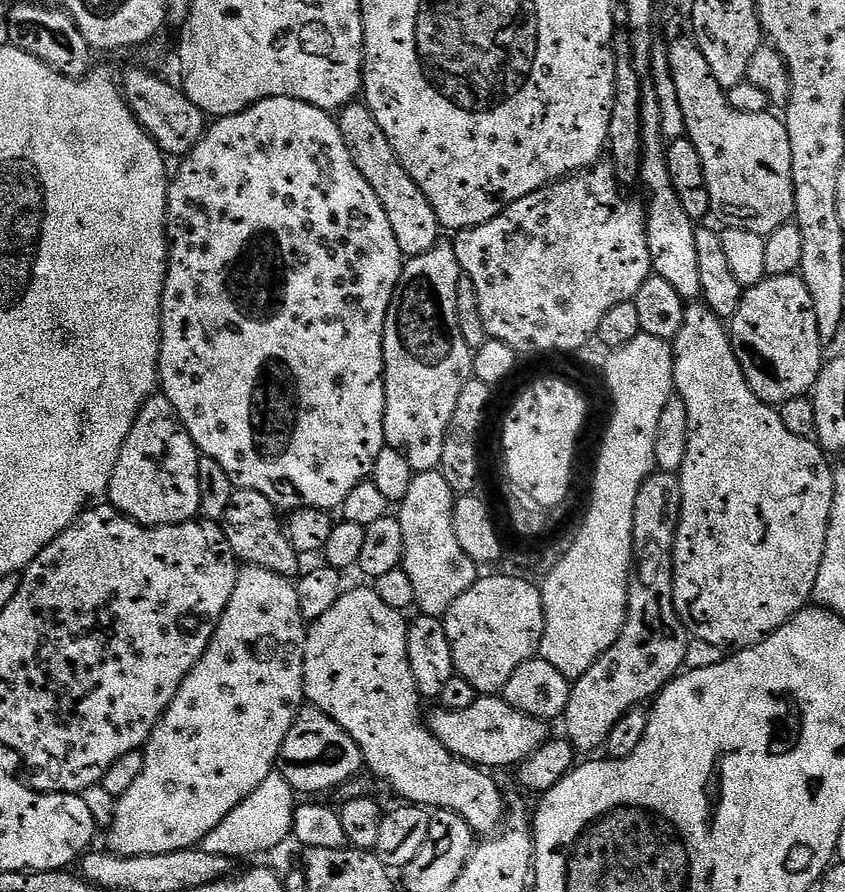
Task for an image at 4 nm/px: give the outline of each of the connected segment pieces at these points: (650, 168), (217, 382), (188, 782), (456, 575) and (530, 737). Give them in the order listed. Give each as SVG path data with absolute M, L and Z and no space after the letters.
M645 143L644 153L640 159L640 184L648 187L646 242L650 246L653 273L666 278L666 282L670 282L670 286L674 286L674 290L682 294L685 302L699 301L702 281L695 241L698 237L697 225L690 218L690 214L682 210L682 202L678 202L678 194L674 190L668 169L668 153L663 143Z
M266 98L246 110L233 116L222 116L213 119L207 125L203 138L196 143L194 150L179 161L180 169L175 169L168 185L168 273L162 294L160 307L160 388L162 395L174 406L182 426L196 443L201 457L208 457L218 462L226 470L227 477L235 489L258 490L278 510L291 514L298 508L322 508L325 510L339 509L346 502L346 494L354 490L364 480L371 477L374 462L378 462L378 454L385 448L384 442L384 411L386 410L386 390L384 389L384 327L386 314L390 310L390 302L396 293L400 275L406 263L402 250L398 250L398 238L394 238L394 229L390 227L390 218L386 218L386 210L382 210L382 202L378 202L378 194L370 187L370 182L362 178L358 166L350 158L350 150L346 150L346 142L342 138L337 117L318 106L310 106L294 98Z
M251 566L241 567L236 574L234 594L230 594L230 602L226 610L216 621L202 658L190 670L178 694L174 694L170 706L154 726L148 743L142 749L144 765L141 766L140 773L129 782L128 789L121 794L120 801L112 812L112 825L108 828L107 851L115 852L118 856L149 856L150 854L170 854L203 845L206 834L210 834L210 830L214 830L214 826L218 826L218 822L222 822L222 818L226 818L226 814L230 814L230 810L234 810L238 802L254 794L258 782L262 782L277 767L282 742L286 742L286 734L290 734L290 726L296 720L296 715L300 713L301 708L305 707L304 651L307 637L306 621L302 618L302 610L298 610L298 590L295 583L289 577L279 576L270 570Z
M437 470L415 473L406 498L398 504L398 519L402 526L404 547L402 567L406 578L410 578L411 584L414 585L415 607L420 608L419 611L425 616L442 618L450 610L450 606L454 606L454 602L462 598L462 594L466 594L466 590L470 590L470 586L474 586L478 579L477 564L470 558L470 554L466 554L466 550L462 550L462 545L458 543L458 534L454 534L454 506L457 499L457 493L452 491L450 482L446 482L446 478Z
M477 695L474 703L466 710L450 710L439 706L433 707L432 713L427 713L428 729L450 750L450 754L474 764L485 770L506 768L510 764L518 766L521 761L541 748L550 738L549 725L545 721L534 718L530 714L522 714L522 710L514 710L499 695Z

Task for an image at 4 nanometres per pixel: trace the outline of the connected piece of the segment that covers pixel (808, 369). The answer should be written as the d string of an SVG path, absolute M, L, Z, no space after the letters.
M799 275L765 277L765 280L754 287L745 289L740 306L730 320L730 335L732 348L742 366L747 384L764 404L776 408L803 395L805 397L816 384L818 374L824 365L824 341L818 334L814 302L811 301L810 292Z

